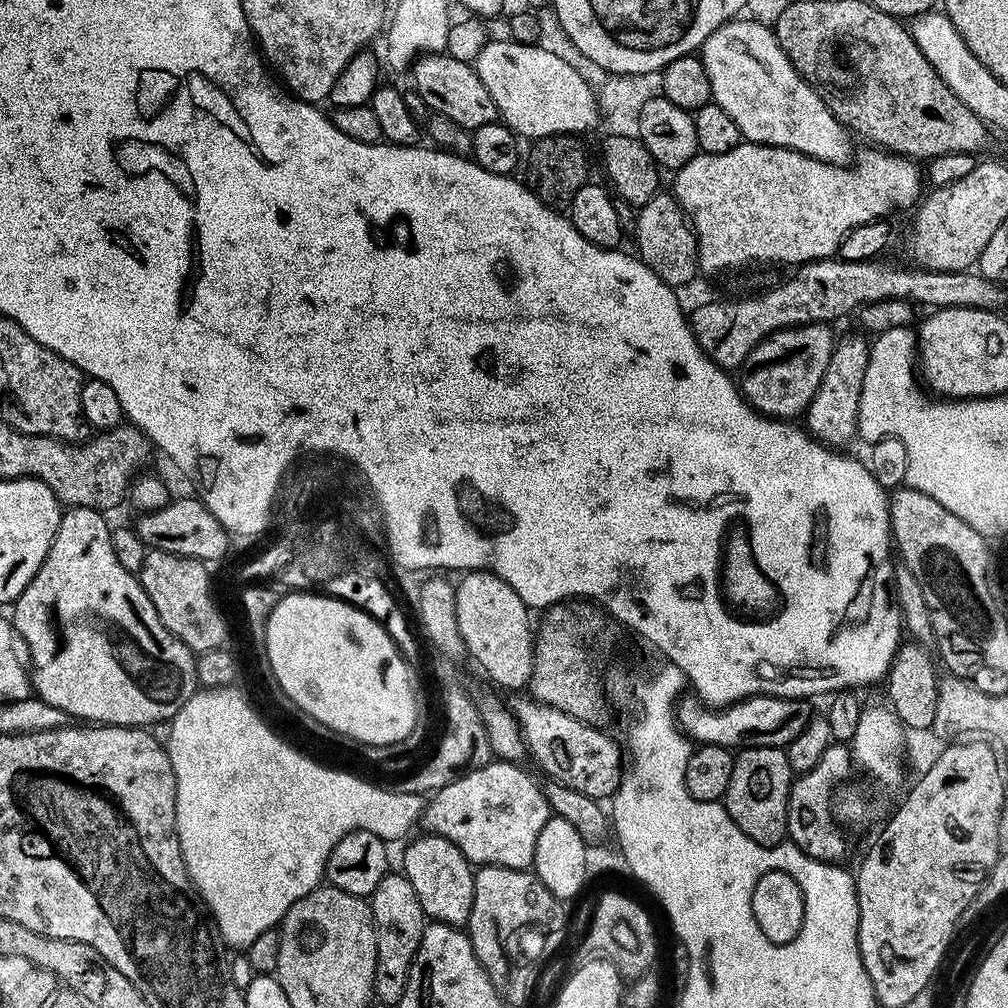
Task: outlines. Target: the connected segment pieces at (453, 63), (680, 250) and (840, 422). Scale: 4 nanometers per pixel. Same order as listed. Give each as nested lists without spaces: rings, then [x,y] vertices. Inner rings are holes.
[[[424,54],[411,65],[411,72],[411,87],[422,96],[422,101],[433,113],[445,115],[469,130],[497,123],[494,98],[490,98],[490,90],[486,90],[482,78],[478,78],[475,67],[469,61],[447,54]]]
[[[667,191],[656,193],[650,202],[646,202],[635,213],[636,215],[636,248],[639,259],[648,265],[662,282],[672,288],[683,289],[683,284],[691,282],[698,276],[698,261],[696,259],[696,233],[691,223],[684,215],[684,209],[677,202],[676,197]]]
[[[859,331],[852,332],[835,341],[830,354],[830,366],[826,366],[826,374],[822,374],[822,382],[808,403],[806,411],[807,431],[813,440],[828,445],[837,450],[843,449],[843,444],[848,444],[857,439],[858,433],[858,402],[864,381],[864,371],[868,365],[868,349],[870,340],[867,335]],[[857,332],[857,333],[856,333]],[[860,335],[860,336],[859,336]]]

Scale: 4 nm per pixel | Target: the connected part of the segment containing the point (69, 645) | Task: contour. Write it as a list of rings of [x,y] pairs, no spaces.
[[[69,507],[60,517],[60,525],[56,531],[54,542],[30,586],[22,590],[20,597],[15,600],[10,608],[10,619],[12,627],[23,647],[26,649],[27,659],[30,661],[30,688],[43,704],[54,706],[64,712],[65,717],[77,716],[80,722],[95,722],[97,725],[123,724],[125,726],[152,726],[148,724],[160,724],[171,721],[172,717],[182,710],[182,706],[198,690],[196,679],[196,658],[197,653],[180,641],[158,618],[158,610],[154,610],[154,602],[150,602],[150,594],[140,584],[140,577],[137,573],[126,570],[122,562],[114,555],[112,545],[112,528],[104,521],[105,513],[95,508],[74,508]]]

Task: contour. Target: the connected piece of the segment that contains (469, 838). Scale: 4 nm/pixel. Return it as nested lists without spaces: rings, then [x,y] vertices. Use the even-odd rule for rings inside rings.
[[[493,759],[491,763],[492,764],[484,764],[481,768],[473,767],[471,770],[461,774],[454,782],[450,782],[446,786],[442,786],[437,792],[431,793],[430,799],[424,806],[424,814],[422,817],[423,827],[428,827],[425,829],[433,836],[445,836],[450,842],[454,842],[454,846],[458,846],[458,850],[462,850],[462,854],[468,859],[468,863],[473,866],[493,864],[494,866],[513,868],[514,870],[531,869],[532,863],[534,862],[534,850],[538,846],[538,834],[542,834],[542,826],[546,826],[550,815],[548,799],[544,793],[541,781],[539,779],[536,781],[535,778],[524,769],[524,766],[520,764],[509,764],[506,760],[497,759]]]

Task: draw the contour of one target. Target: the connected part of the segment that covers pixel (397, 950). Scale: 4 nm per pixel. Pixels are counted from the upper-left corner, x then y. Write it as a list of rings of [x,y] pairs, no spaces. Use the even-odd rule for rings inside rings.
[[[389,871],[387,876],[378,882],[370,897],[372,917],[376,923],[376,973],[374,974],[374,996],[384,1004],[399,1005],[406,990],[410,966],[418,950],[421,938],[424,937],[426,917],[414,894],[414,886],[407,876],[399,871]]]

